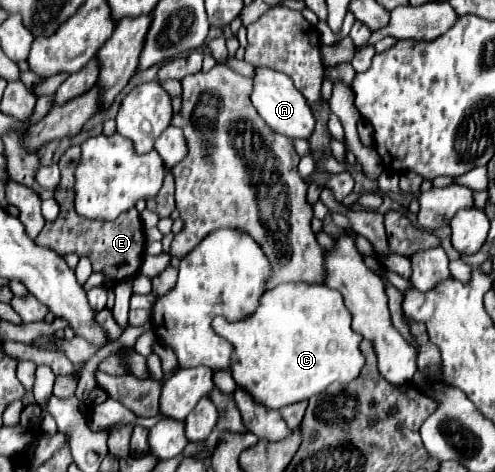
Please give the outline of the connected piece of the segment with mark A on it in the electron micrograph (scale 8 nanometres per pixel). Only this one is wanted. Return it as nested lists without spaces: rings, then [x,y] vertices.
[[[257,67],[257,73],[253,77],[251,101],[261,119],[271,127],[271,131],[277,131],[279,135],[285,135],[289,139],[309,139],[309,135],[313,135],[313,109],[309,107],[309,103],[305,103],[305,97],[293,87],[293,81],[287,75],[267,67]]]

